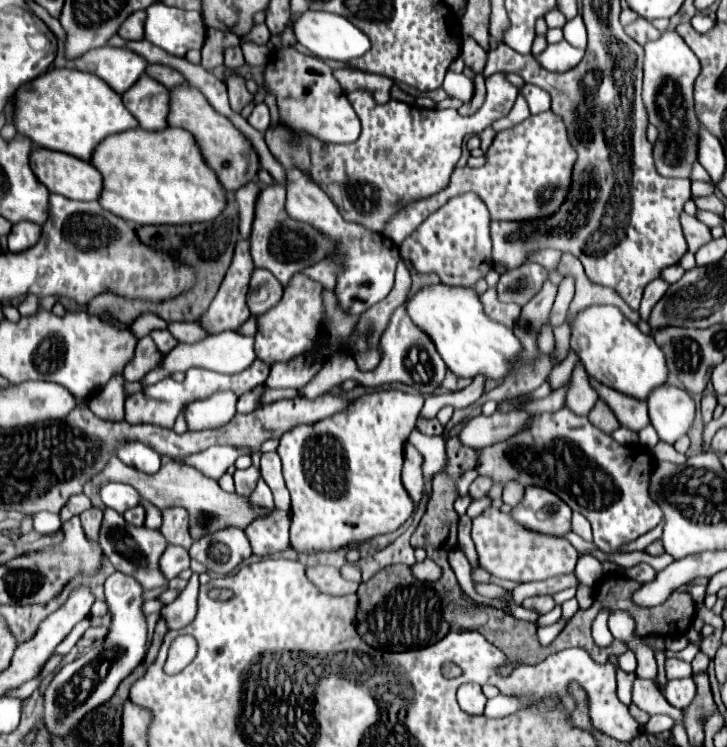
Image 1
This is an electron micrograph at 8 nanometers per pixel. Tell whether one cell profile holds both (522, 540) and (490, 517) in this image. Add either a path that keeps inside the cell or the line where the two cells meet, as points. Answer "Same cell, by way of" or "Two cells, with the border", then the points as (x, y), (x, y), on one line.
Same cell, by way of (500, 536)

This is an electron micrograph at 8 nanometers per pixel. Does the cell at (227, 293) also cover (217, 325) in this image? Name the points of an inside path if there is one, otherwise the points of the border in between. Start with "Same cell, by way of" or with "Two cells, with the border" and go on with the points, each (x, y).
Same cell, by way of (219, 309)

